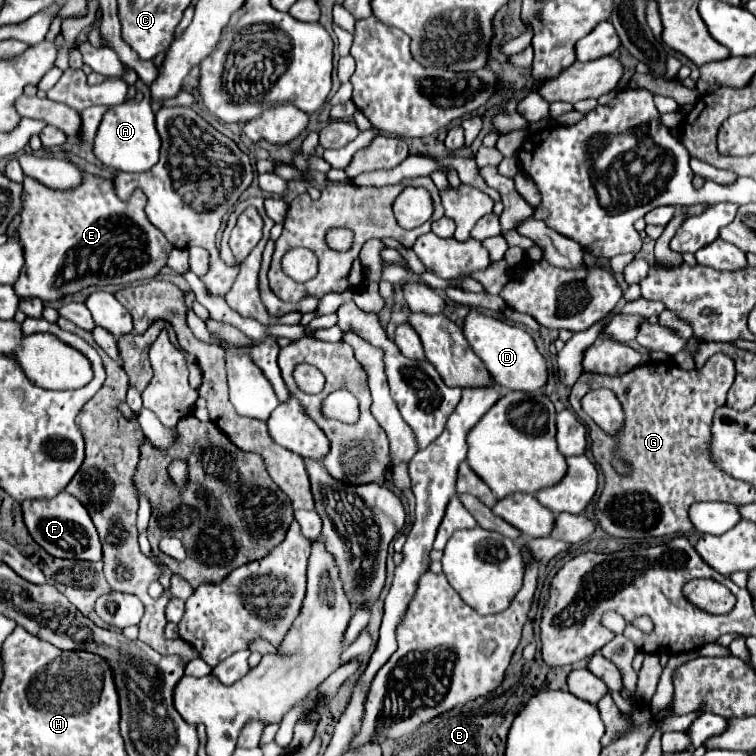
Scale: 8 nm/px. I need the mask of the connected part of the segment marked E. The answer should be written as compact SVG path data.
M81 172L83 182L69 190L53 190L41 184L39 180L25 176L23 180L23 200L25 208L21 212L21 224L17 228L19 240L25 252L25 268L19 280L13 284L19 298L37 296L43 302L53 302L65 294L79 292L87 286L121 286L137 280L155 278L161 268L167 264L167 256L173 246L161 236L161 232L147 220L143 208L147 196L139 188L131 194L129 200L121 200L115 194L113 180Z

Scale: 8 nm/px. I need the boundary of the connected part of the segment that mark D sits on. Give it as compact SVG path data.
M475 308L463 320L463 334L471 346L471 350L483 360L491 378L505 390L521 390L521 392L535 392L543 390L547 382L547 366L545 358L539 354L533 338L517 326L509 326L501 320L485 316Z

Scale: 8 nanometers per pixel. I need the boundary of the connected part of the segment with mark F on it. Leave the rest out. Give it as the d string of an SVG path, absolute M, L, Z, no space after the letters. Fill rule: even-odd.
M61 492L51 500L29 500L21 504L21 510L29 534L51 556L77 558L77 560L101 560L101 542L97 530L87 514L87 508L75 496ZM75 526L79 526L81 530L75 530Z

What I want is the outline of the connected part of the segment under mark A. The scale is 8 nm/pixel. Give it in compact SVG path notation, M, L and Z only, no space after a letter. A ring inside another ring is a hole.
M143 98L141 102L125 102L109 108L103 116L101 126L97 130L93 152L105 164L121 172L147 172L159 162L159 148L161 138L155 128L155 114L151 112L149 100Z

